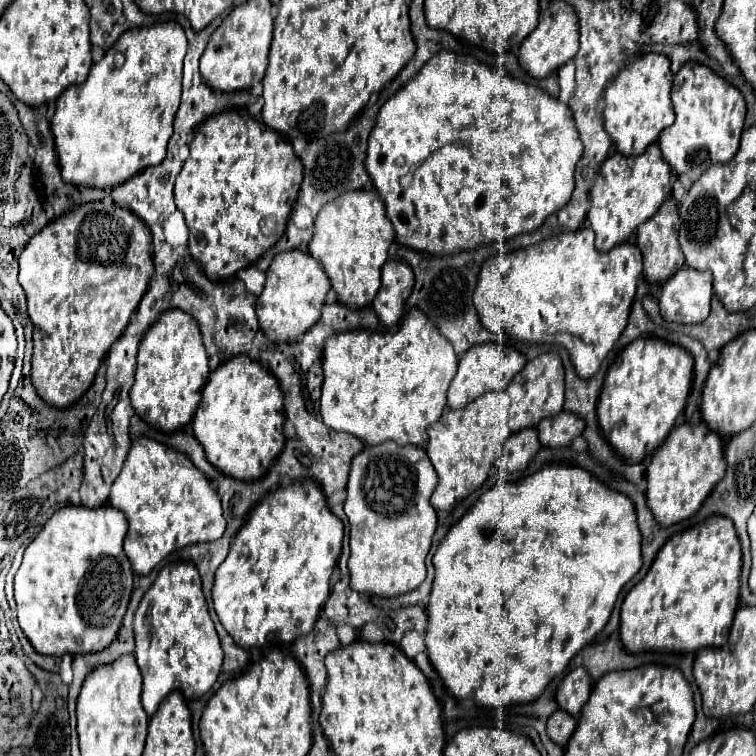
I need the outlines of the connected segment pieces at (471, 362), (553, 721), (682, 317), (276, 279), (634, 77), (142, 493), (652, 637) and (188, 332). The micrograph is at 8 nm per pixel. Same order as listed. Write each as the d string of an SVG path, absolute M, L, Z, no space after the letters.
M477 344L469 348L459 360L457 376L453 378L449 392L447 392L447 404L449 408L463 408L469 404L469 400L475 400L477 396L491 392L491 390L505 390L507 384L513 380L517 372L525 366L525 356L515 350L513 346L499 346L499 344Z
M555 710L547 720L547 734L555 744L565 748L575 732L575 726L577 720L573 716L569 716L565 710Z
M683 266L661 286L661 316L679 324L703 322L709 316L713 298L711 282L711 272L699 272Z
M289 250L277 254L267 270L265 290L261 292L255 306L265 336L269 336L269 340L273 342L299 338L305 330L309 330L319 320L321 306L329 290L331 290L331 282L325 270L311 254L301 250Z
M645 54L627 64L607 86L603 94L605 130L621 154L629 156L641 154L649 144L659 140L659 134L667 126L673 124L675 120L671 102L673 74L669 66L671 66L669 58L663 54Z
M147 436L133 440L123 468L111 486L109 504L121 510L129 520L129 532L125 536L125 554L129 556L129 562L133 564L133 570L137 574L149 574L173 550L197 542L219 540L227 524L223 518L219 494L213 490L209 478L189 460L189 456Z
M713 514L705 522L675 534L657 554L647 576L635 584L621 606L621 642L627 652L697 652L707 646L721 646L729 638L733 614L739 602L741 584L741 542L735 534L733 522L725 516Z
M165 310L159 320L147 330L139 344L137 354L137 372L135 372L135 384L131 388L131 404L135 412L151 426L159 430L177 430L191 422L193 412L197 410L197 404L201 400L201 388L205 386L209 376L209 358L203 346L203 338L199 332L197 320L193 320L183 310Z

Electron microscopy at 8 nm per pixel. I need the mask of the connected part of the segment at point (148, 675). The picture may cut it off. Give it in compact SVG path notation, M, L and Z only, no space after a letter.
M173 562L159 572L135 612L133 630L135 658L143 674L141 704L149 716L153 716L161 700L173 690L181 690L187 700L201 698L211 690L221 672L223 648L207 610L201 576L193 562Z

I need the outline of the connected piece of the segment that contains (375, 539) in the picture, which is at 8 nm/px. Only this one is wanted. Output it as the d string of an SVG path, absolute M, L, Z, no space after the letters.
M385 442L379 446L365 446L363 452L353 458L345 500L345 514L351 524L351 558L347 568L353 590L391 598L417 588L425 580L425 558L437 526L437 514L429 498L437 482L437 472L421 446L401 448L393 442Z

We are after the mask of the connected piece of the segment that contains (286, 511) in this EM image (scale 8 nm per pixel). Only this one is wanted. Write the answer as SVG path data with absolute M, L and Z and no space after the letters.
M295 480L289 486L279 486L269 492L249 512L245 524L233 538L229 556L215 572L213 584L213 608L223 628L233 636L241 648L285 644L307 634L329 596L329 578L341 554L343 524L331 512L329 502L321 486L313 480Z

